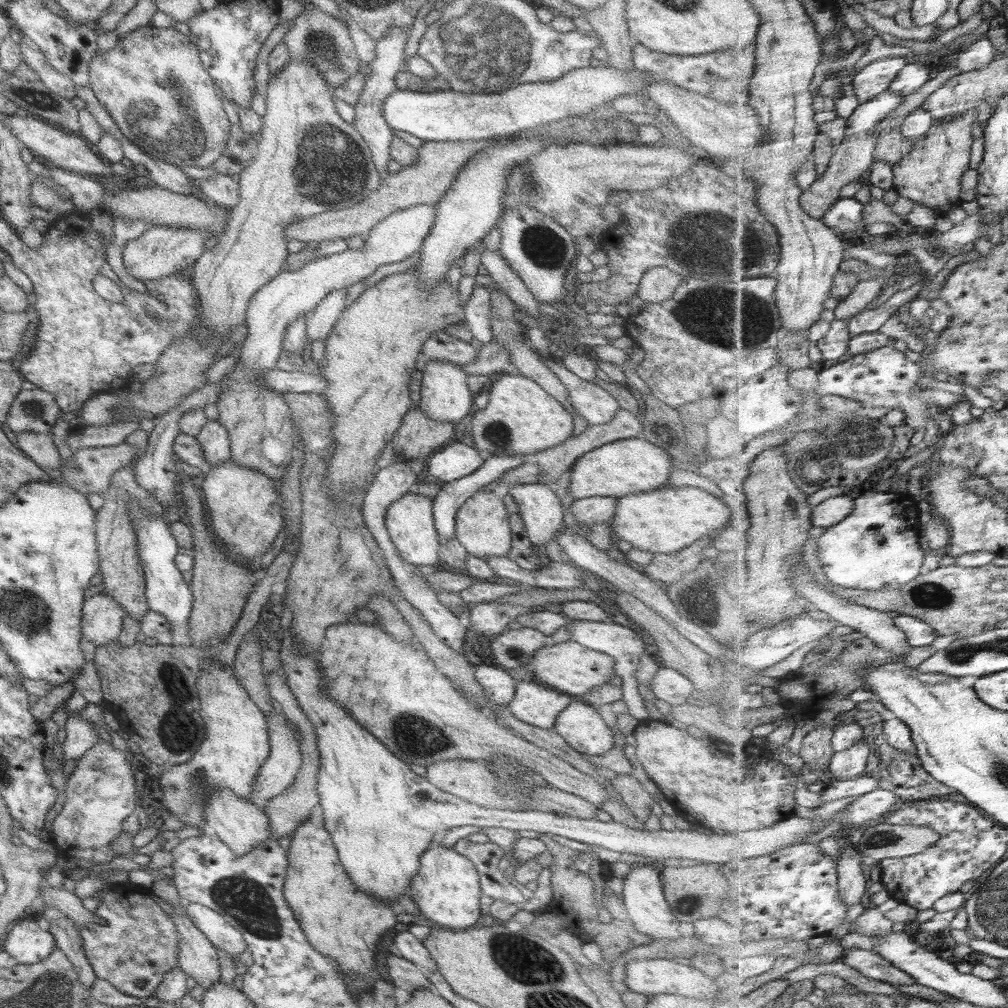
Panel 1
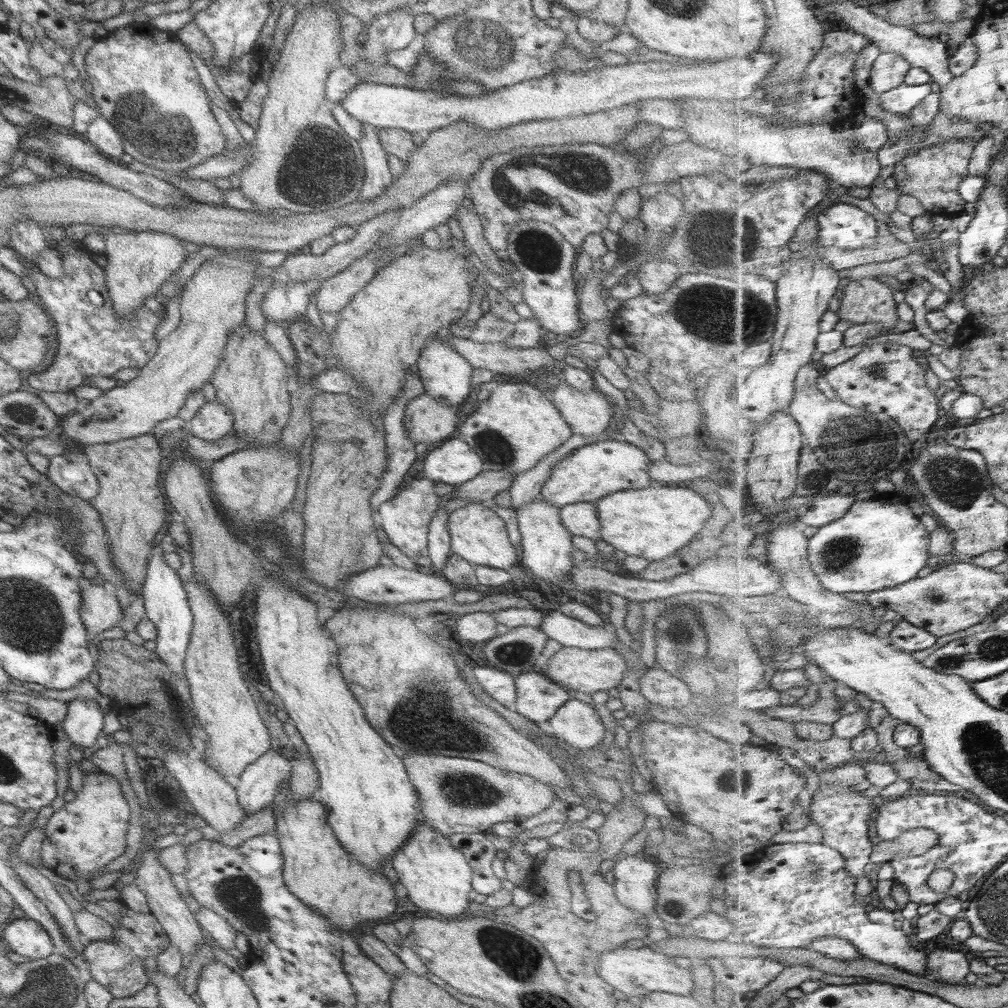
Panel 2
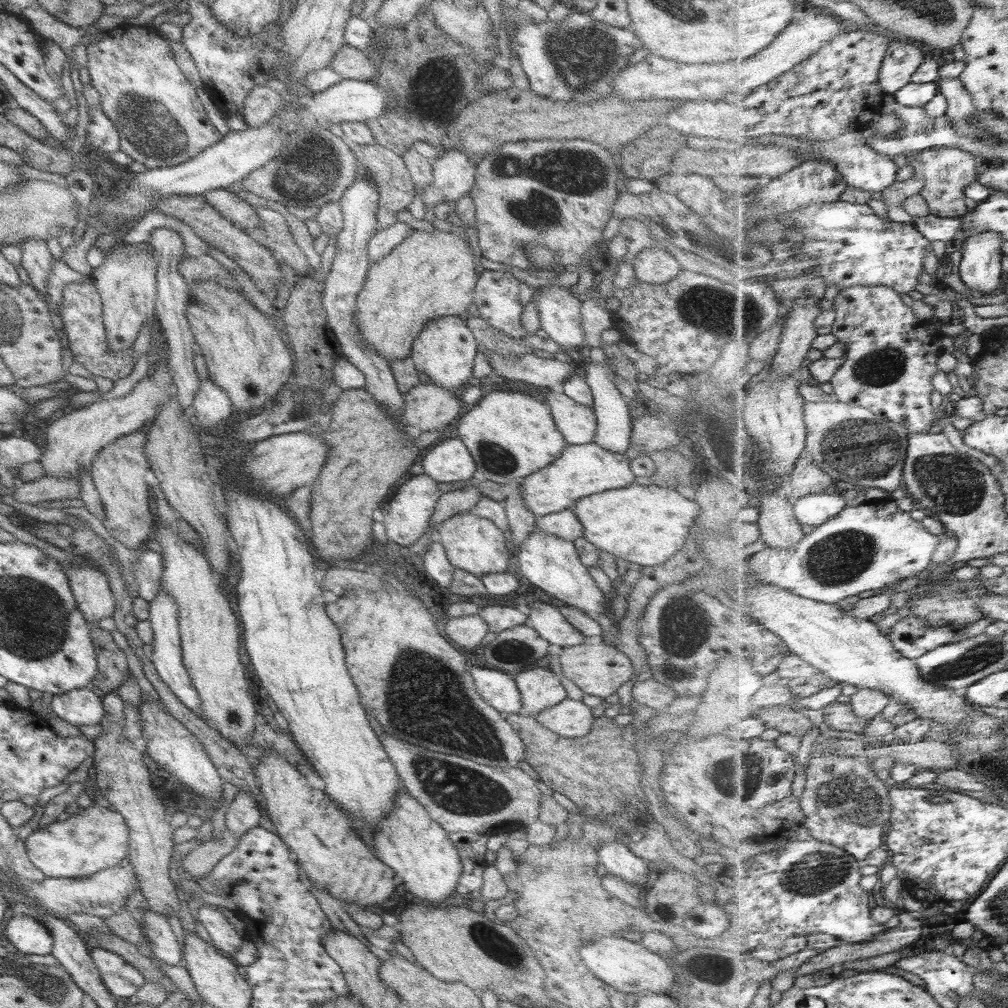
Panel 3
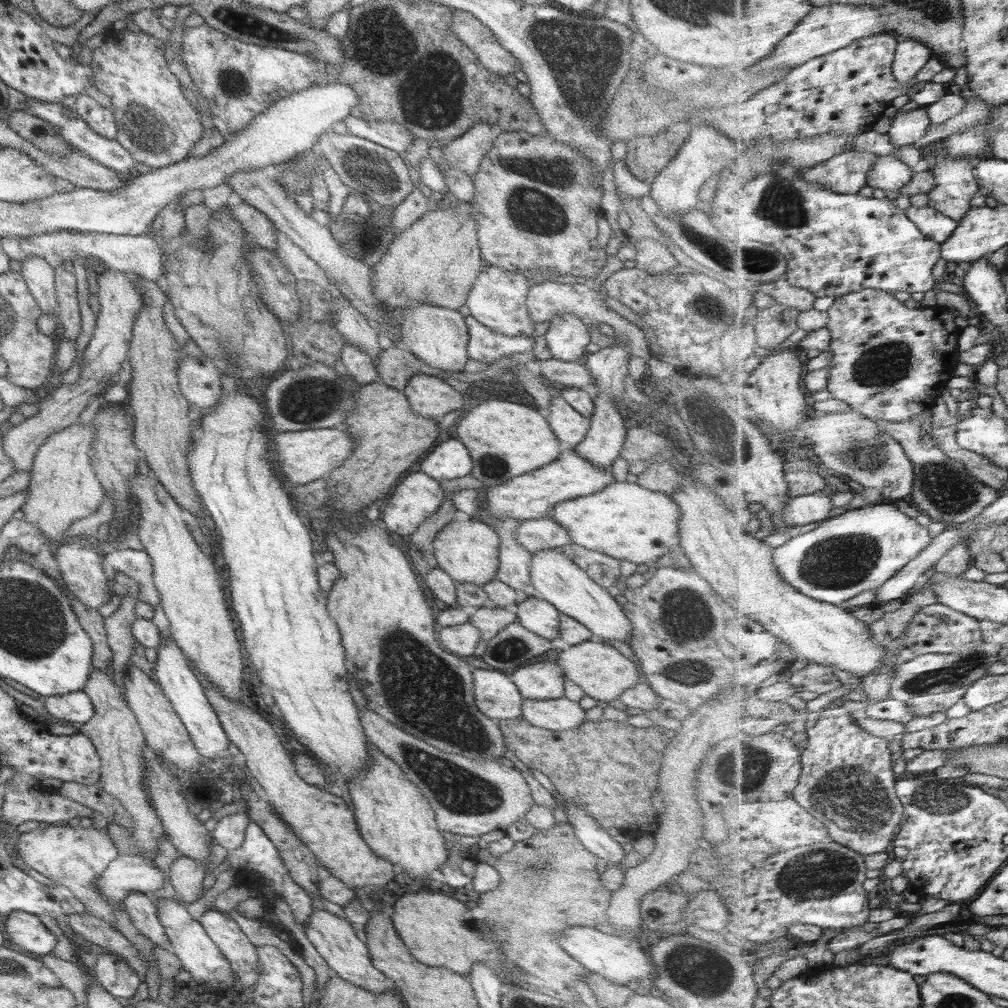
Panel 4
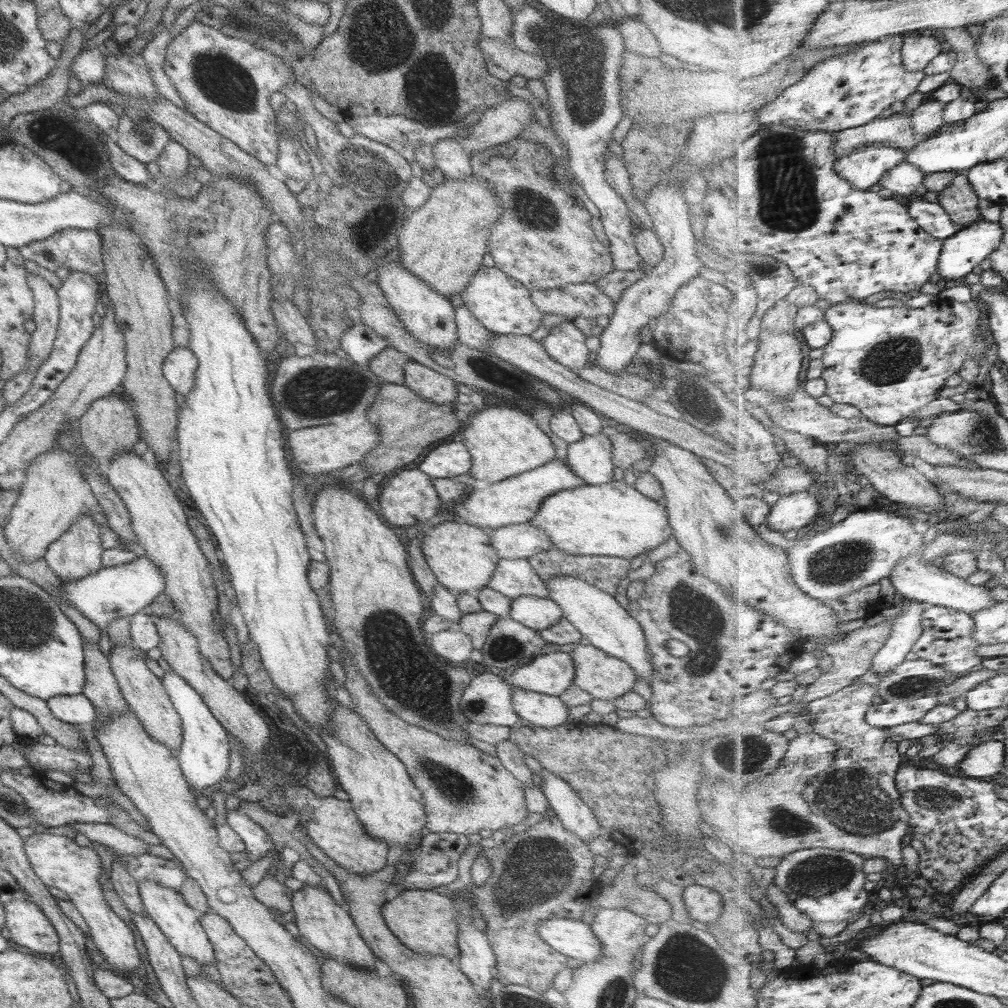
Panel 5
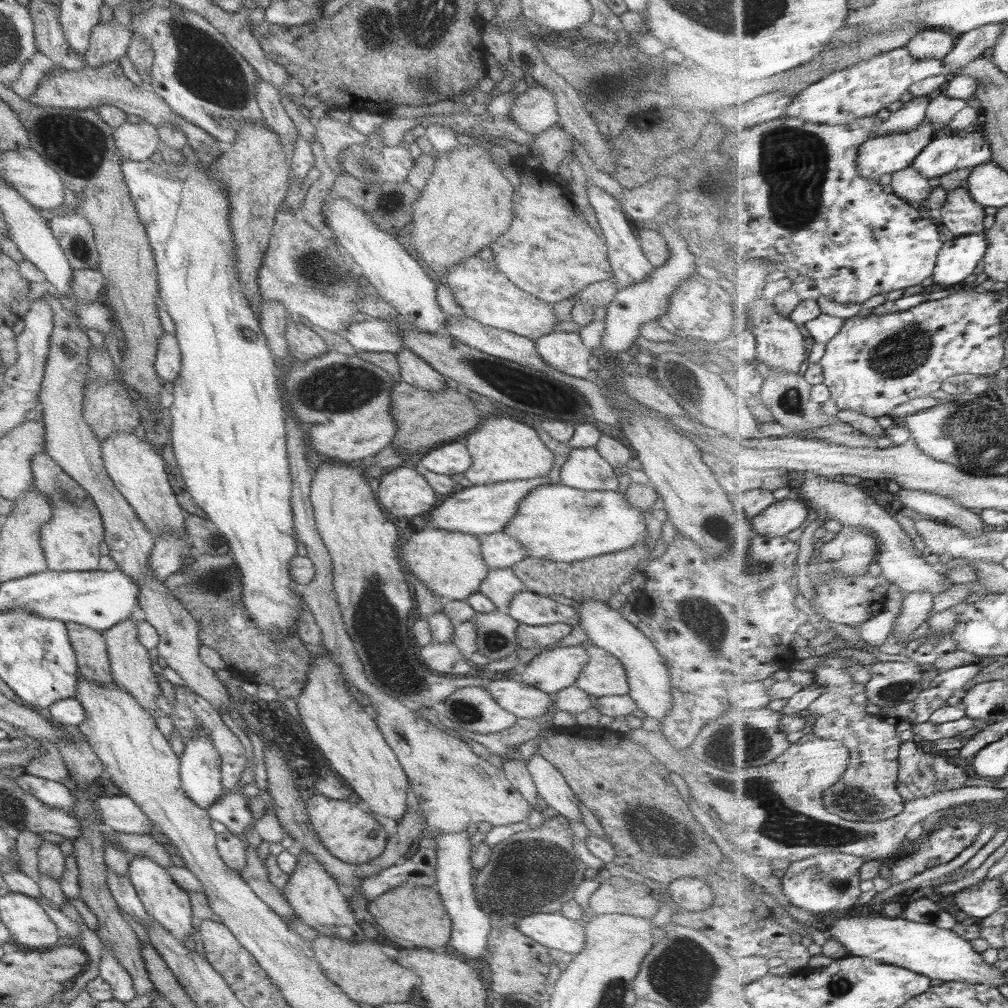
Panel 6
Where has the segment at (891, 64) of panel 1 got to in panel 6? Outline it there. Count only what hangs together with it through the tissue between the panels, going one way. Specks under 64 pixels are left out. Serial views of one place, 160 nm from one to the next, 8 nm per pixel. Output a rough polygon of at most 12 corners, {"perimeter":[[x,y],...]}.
{"perimeter":[[952,29],[921,31],[906,47],[919,60],[953,50]]}

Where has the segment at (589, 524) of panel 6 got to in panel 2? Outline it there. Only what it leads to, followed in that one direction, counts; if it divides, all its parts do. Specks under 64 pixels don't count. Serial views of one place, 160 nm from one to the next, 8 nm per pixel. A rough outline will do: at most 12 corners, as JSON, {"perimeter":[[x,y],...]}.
{"perimeter":[[687,486],[623,490],[593,508],[603,542],[649,563],[711,513]]}

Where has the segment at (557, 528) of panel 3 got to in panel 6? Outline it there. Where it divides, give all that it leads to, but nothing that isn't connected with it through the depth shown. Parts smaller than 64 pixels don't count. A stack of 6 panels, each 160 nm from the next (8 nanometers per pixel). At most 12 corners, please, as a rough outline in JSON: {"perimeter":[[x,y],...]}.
{"perimeter":[[503,531],[477,536],[488,570],[510,568],[526,550]]}

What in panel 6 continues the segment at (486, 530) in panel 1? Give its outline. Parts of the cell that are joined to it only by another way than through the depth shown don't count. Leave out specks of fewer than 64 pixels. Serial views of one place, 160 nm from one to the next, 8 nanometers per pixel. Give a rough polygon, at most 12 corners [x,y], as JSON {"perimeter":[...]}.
{"perimeter":[[429,527],[401,546],[406,576],[463,601],[487,575],[476,536]]}

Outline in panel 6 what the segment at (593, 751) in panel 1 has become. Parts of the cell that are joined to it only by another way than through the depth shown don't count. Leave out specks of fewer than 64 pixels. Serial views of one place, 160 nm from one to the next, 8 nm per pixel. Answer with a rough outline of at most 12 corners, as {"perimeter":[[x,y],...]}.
{"perimeter":[[518,677],[482,684],[499,708],[537,719],[552,707],[547,693]]}

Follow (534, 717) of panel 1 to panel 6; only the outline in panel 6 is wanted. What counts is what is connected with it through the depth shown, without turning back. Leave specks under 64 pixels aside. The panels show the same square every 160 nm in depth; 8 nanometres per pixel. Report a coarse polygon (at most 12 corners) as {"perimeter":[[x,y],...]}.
{"perimeter":[[583,645],[553,647],[518,669],[527,686],[554,694],[587,662]]}

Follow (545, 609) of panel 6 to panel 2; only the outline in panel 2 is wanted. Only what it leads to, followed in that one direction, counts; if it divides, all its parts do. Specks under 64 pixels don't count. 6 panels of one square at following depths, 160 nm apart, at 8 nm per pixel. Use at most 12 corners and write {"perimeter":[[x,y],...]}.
{"perimeter":[[544,613],[547,639],[579,650],[613,649],[607,625]]}

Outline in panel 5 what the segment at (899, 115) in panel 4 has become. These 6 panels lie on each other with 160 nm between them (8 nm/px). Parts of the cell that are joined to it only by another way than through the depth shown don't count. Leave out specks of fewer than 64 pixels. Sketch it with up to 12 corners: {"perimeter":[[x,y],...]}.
{"perimeter":[[925,99],[910,121],[920,142],[945,125],[944,103]]}

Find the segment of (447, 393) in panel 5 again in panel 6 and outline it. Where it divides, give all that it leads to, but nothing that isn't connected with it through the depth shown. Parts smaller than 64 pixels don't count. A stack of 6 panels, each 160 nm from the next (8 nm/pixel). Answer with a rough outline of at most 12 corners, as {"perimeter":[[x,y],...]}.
{"perimeter":[[410,350],[395,358],[401,382],[431,392],[445,377]]}

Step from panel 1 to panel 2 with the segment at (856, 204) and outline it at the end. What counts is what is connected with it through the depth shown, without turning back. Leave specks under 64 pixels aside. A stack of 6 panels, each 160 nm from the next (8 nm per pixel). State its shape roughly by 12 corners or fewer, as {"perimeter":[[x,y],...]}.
{"perimeter":[[834,203],[817,216],[823,246],[875,246],[877,220]]}

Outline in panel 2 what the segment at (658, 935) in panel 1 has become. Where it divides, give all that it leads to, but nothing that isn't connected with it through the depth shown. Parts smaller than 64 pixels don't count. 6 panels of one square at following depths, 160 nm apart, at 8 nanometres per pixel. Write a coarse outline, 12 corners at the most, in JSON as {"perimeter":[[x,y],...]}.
{"perimeter":[[640,854],[611,870],[617,901],[653,914],[660,868]]}

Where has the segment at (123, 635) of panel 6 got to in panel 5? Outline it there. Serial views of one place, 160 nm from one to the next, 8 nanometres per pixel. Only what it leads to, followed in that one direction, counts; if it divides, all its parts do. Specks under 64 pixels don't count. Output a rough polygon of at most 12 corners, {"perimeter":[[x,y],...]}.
{"perimeter":[[113,645],[108,663],[129,712],[174,753],[182,730],[142,651]]}

